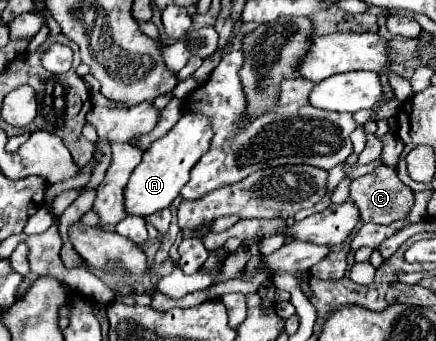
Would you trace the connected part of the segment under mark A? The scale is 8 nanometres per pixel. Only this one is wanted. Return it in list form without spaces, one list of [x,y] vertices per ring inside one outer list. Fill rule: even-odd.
[[[183,114],[183,118],[161,138],[157,138],[151,148],[143,154],[141,164],[133,170],[125,186],[125,212],[129,216],[149,216],[167,208],[177,196],[183,184],[189,180],[191,166],[207,152],[211,144],[211,128],[199,114]]]

